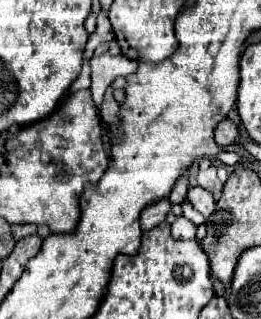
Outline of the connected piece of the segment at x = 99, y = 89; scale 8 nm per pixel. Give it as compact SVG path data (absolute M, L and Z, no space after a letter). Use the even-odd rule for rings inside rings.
M106 52L102 56L92 56L90 66L92 66L92 86L90 86L90 92L94 96L94 104L100 106L104 90L112 84L112 80L118 78L118 76L132 74L138 68L138 62L124 58L124 54L110 56Z

